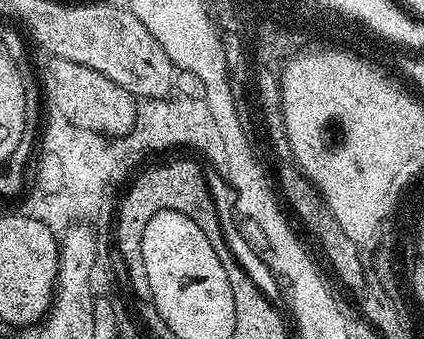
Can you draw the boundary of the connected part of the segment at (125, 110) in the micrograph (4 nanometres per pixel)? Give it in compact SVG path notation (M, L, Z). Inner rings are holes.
M51 57L47 70L41 73L41 89L51 100L50 104L57 111L61 111L69 123L77 124L81 128L102 131L122 139L132 132L135 125L136 98L126 93L117 83L105 79L93 67L81 67L81 63L69 63L69 59Z

